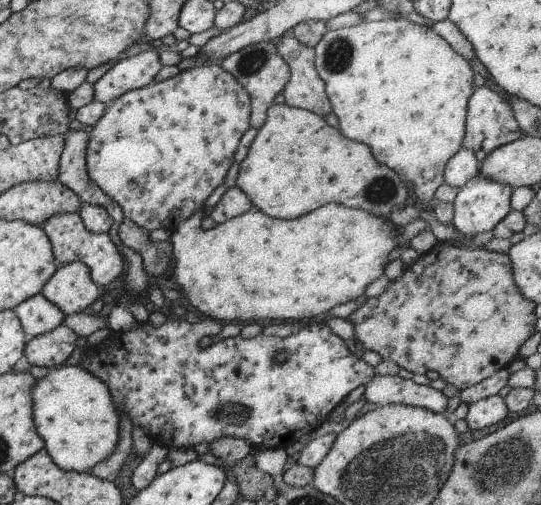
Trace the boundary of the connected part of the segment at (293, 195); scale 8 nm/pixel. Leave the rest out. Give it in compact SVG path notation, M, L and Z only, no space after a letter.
M286 104L270 105L270 108L266 109L264 125L258 129L244 159L238 164L234 185L242 193L246 193L248 199L262 213L278 219L300 217L324 203L342 203L356 209L364 209L372 215L382 215L382 219L389 219L392 207L402 208L407 196L407 187L400 177L384 165L378 165L372 159L368 147L350 141L348 151L348 139L342 137L336 129L332 129L328 123L324 123L322 117Z

